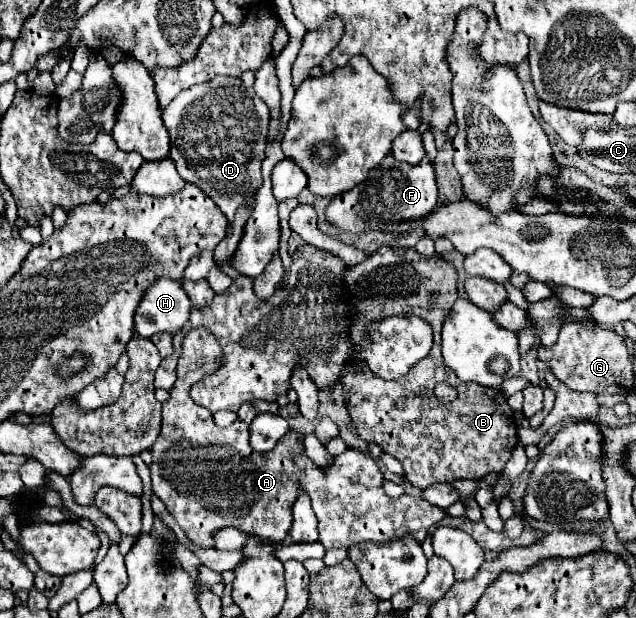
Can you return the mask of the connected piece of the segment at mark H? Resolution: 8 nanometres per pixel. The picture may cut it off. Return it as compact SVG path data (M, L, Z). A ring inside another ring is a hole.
M158 278L146 288L138 304L134 330L142 338L152 338L158 332L176 334L190 318L190 308L190 298L178 280Z

